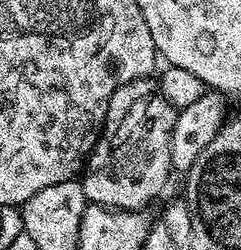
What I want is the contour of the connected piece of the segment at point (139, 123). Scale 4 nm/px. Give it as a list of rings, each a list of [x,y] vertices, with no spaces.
[[[149,79],[132,81],[111,95],[105,126],[101,128],[101,136],[93,146],[93,152],[90,153],[80,178],[86,202],[126,211],[141,211],[152,197],[160,195],[161,188],[168,183],[169,173],[173,169],[170,133],[173,131],[175,109],[168,98],[158,92],[154,82],[153,85],[151,82]]]

